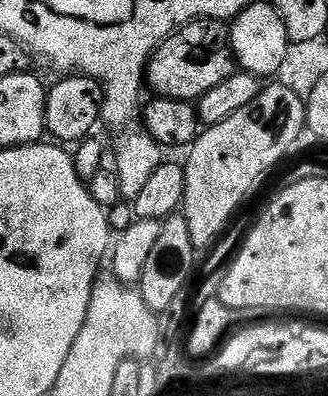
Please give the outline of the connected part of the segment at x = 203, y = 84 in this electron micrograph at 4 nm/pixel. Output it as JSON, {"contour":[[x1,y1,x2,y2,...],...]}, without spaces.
{"contour":[[193,20,191,24,186,24,178,29,162,43,150,55,150,62,146,66,144,73,145,83,154,91,155,97,164,100,189,100,197,102,201,96,208,94,208,90,213,90,220,86,228,78,232,78,236,71,236,61,234,51,230,45,230,30,223,21,220,20]]}

